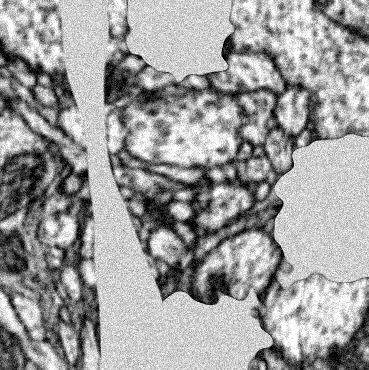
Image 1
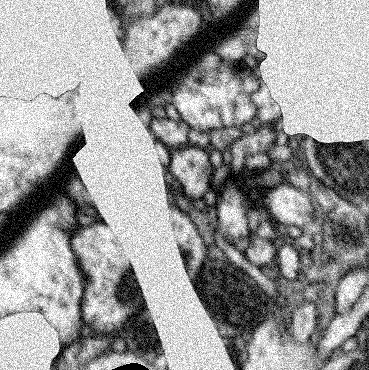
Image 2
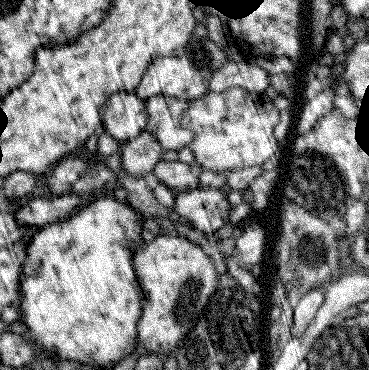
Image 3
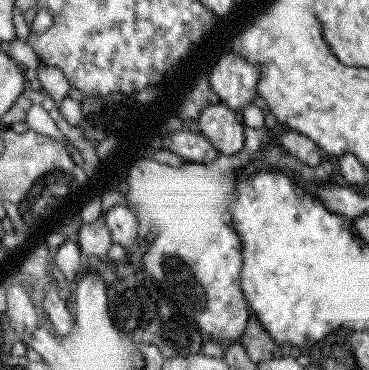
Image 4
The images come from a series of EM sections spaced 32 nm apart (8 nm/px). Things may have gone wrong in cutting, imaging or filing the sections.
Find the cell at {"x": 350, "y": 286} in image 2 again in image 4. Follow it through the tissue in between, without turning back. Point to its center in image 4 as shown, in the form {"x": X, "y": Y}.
{"x": 21, "y": 314}

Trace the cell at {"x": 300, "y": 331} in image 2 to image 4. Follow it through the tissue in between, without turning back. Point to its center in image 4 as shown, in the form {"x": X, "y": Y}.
{"x": 57, "y": 312}

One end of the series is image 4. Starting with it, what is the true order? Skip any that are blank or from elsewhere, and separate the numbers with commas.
4, 1, 3, 2

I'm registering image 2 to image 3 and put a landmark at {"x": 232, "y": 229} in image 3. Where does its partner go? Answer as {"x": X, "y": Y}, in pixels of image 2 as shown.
{"x": 214, "y": 196}

